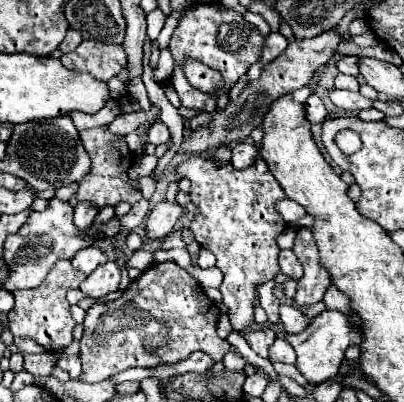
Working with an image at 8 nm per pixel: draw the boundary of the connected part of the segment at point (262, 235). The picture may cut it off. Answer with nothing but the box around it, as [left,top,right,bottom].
[178,156,286,334]

